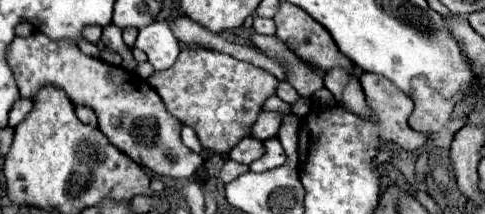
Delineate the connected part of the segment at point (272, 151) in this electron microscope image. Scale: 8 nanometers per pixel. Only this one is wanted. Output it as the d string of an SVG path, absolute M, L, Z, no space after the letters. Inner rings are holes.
M277 137L266 140L264 146L265 150L267 150L265 156L259 158L259 160L255 160L255 162L249 166L253 172L271 170L271 168L275 168L275 166L285 164L285 160L287 160L285 150L283 150L283 146L281 146L281 142L279 142Z

